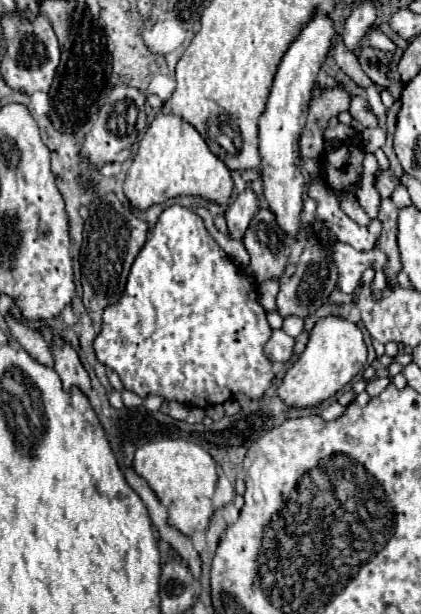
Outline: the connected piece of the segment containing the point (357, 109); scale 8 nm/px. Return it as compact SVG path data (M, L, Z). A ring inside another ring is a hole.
M354 96L352 102L350 102L350 116L356 118L362 126L368 126L368 128L374 128L374 114L370 112L370 106L368 106L368 100L366 98L358 98Z

